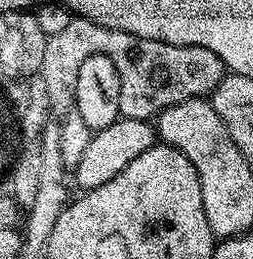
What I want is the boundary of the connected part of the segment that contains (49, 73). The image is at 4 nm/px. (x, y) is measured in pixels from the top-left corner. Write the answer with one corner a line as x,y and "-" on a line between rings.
74,16
71,23
67,23
64,31
58,31
46,39
43,52
42,67
39,80
45,88
44,100
49,102
50,110
54,114
64,115
74,108
75,83
79,79
79,67
83,67
83,59
91,55
107,55
111,63
115,63
115,71
119,71
119,107
122,117
143,119
149,121
156,118
167,107
183,103
187,99
196,97
208,98
219,87
219,83
227,74
223,59
215,55
215,51
207,51
207,47
194,45
172,45
162,41
143,41
140,37
131,35
127,31
115,31
111,27
103,27
86,17

